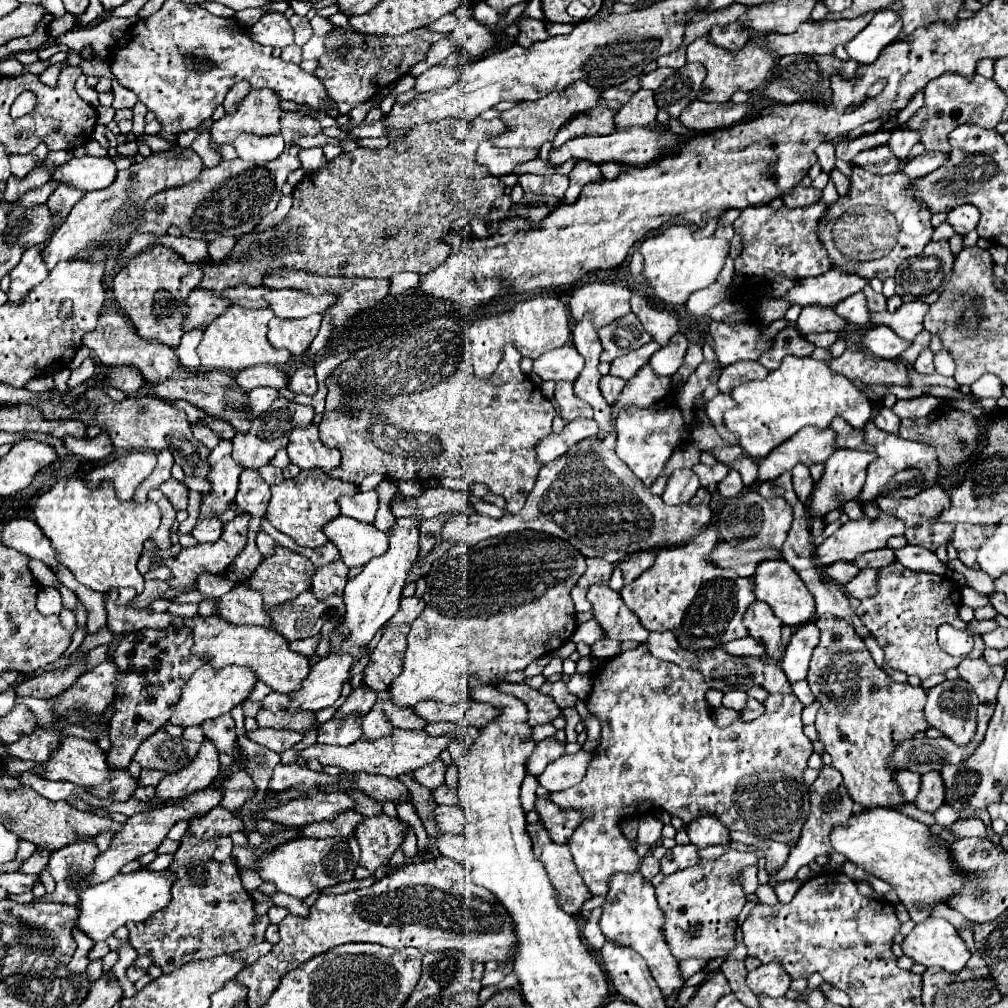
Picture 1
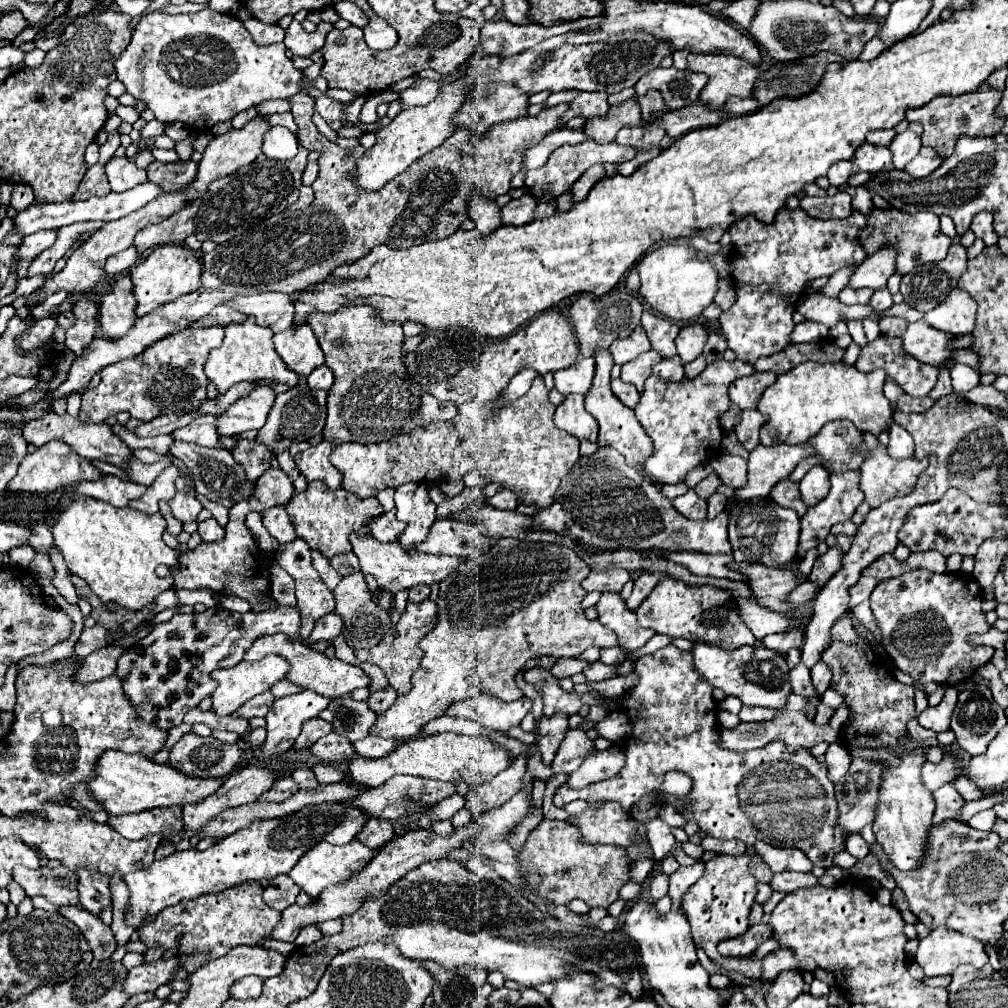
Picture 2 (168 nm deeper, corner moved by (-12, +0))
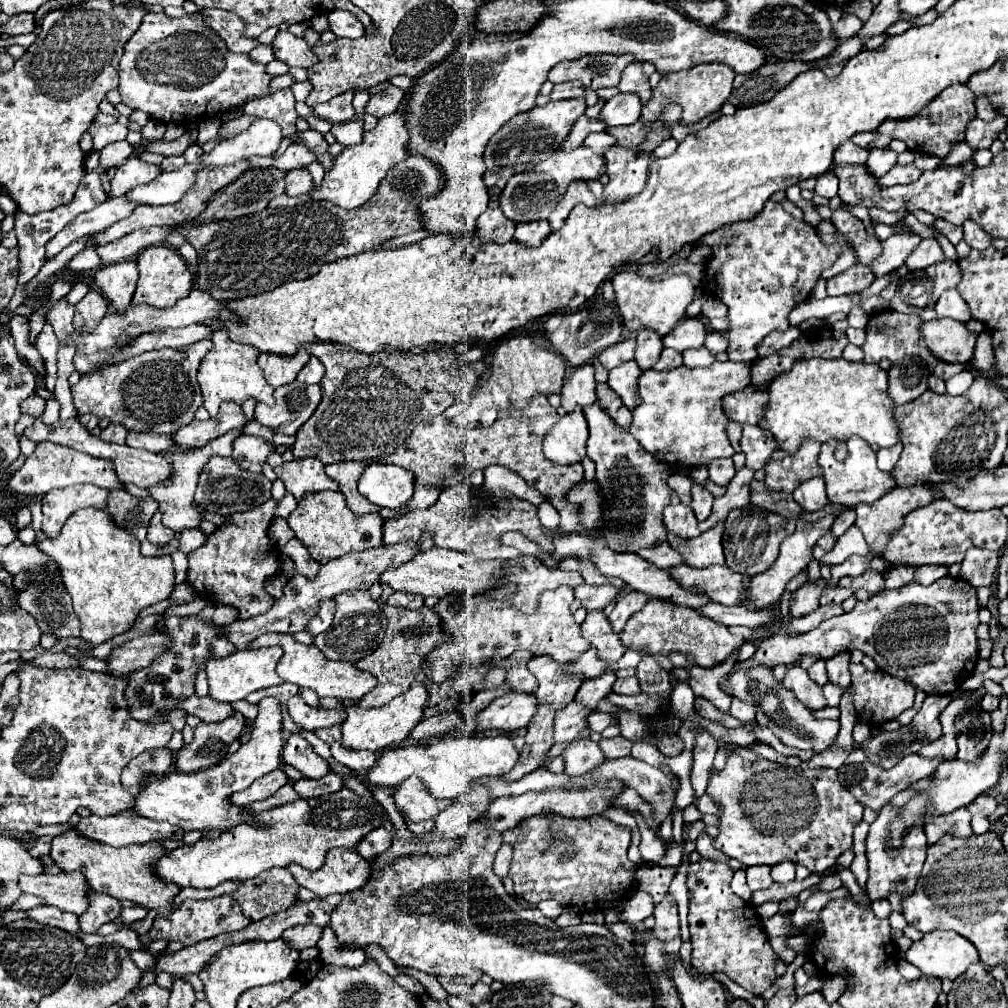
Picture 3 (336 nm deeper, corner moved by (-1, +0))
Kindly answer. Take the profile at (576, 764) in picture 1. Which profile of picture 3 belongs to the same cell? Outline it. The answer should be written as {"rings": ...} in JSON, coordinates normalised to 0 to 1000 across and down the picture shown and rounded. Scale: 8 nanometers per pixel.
{"rings":[[[626,750],[612,752],[612,754],[602,752],[600,758],[596,758],[594,762],[590,762],[584,768],[586,768],[588,774],[608,774],[610,772],[610,774],[616,774],[620,780],[630,782],[634,790],[642,798],[646,798],[646,802],[648,802],[648,813],[650,815],[658,815],[666,808],[666,802],[668,802],[668,796],[670,796],[670,788],[672,788],[670,782],[674,782],[674,778],[676,778],[676,774],[670,768],[662,768],[656,762],[648,762],[648,760],[644,760],[644,758],[636,756],[636,754],[630,754]]]}

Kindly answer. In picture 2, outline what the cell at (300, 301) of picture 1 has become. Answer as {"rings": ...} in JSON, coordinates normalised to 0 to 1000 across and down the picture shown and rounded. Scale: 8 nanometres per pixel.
{"rings":[[[280,290],[234,294],[224,302],[246,315],[252,315],[256,323],[266,323],[272,331],[286,327],[292,313],[290,294],[282,294]]]}

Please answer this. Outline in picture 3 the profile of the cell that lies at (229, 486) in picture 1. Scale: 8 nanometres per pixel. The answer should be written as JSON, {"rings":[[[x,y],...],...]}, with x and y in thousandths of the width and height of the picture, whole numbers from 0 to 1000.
{"rings":[[[239,431],[231,438],[231,456],[247,468],[259,468],[259,462],[265,456],[269,446],[271,446],[269,438],[263,438],[263,437],[253,435],[253,433]]]}

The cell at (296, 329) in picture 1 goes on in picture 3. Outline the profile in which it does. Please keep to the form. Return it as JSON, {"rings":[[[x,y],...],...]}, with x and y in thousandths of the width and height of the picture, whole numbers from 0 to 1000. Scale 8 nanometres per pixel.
{"rings":[[[303,345],[295,347],[295,351],[291,353],[271,353],[267,349],[261,349],[257,353],[257,363],[261,365],[263,369],[263,375],[265,379],[275,385],[275,383],[281,383],[281,381],[287,381],[295,375],[297,367],[307,359],[307,351]]]}

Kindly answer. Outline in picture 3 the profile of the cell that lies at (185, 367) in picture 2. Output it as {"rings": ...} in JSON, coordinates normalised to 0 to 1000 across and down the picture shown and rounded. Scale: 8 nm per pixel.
{"rings":[[[203,335],[180,347],[160,345],[142,349],[132,357],[102,365],[100,369],[82,371],[78,381],[70,383],[74,407],[78,413],[94,411],[134,429],[176,429],[193,415],[195,405],[201,401],[195,367],[197,359],[209,345],[209,337]]]}

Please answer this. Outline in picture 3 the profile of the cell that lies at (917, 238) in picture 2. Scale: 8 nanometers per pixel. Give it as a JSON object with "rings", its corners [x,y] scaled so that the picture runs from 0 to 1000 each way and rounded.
{"rings":[[[916,236],[914,242],[908,246],[908,250],[904,250],[900,256],[898,256],[898,264],[902,268],[912,268],[912,266],[920,266],[932,258],[936,258],[936,248],[934,244],[930,242],[928,236]]]}

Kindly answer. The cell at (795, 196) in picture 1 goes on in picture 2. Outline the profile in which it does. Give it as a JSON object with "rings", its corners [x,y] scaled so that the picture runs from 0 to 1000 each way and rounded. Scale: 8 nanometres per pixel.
{"rings":[[[831,190],[829,194],[821,196],[821,216],[841,216],[845,212],[845,196],[841,190]]]}

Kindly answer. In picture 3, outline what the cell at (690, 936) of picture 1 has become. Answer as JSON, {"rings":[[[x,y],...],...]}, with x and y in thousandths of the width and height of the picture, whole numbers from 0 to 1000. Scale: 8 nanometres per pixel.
{"rings":[[[699,853],[688,855],[682,865],[684,881],[684,923],[688,937],[686,956],[693,964],[719,964],[727,974],[741,984],[753,988],[769,972],[769,944],[757,927],[757,915],[745,899],[725,883],[727,863],[715,855]]]}

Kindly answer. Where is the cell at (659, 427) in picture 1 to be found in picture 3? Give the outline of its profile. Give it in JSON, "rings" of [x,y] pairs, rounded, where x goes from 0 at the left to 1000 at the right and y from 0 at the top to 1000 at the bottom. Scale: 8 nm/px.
{"rings":[[[725,357],[707,359],[701,365],[674,363],[662,369],[640,367],[634,373],[636,401],[628,407],[624,429],[628,429],[630,437],[634,437],[634,440],[650,452],[650,456],[674,464],[699,462],[707,454],[727,452],[729,448],[719,429],[723,417],[717,411],[715,395],[723,389],[737,387],[743,379],[743,361]]]}

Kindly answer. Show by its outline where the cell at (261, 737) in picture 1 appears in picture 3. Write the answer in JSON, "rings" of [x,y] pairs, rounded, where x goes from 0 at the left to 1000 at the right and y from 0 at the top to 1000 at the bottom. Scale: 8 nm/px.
{"rings":[[[297,690],[287,692],[285,706],[287,706],[289,714],[305,726],[311,726],[314,722],[326,722],[326,720],[342,714],[342,704],[324,704],[324,702],[313,704],[313,702],[307,702]]]}

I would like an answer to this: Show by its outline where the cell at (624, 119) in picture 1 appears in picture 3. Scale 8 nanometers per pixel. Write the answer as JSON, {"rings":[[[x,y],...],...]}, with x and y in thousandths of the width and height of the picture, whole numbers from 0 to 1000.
{"rings":[[[610,143],[600,151],[604,183],[596,200],[618,200],[640,187],[646,153],[638,147],[616,147]]]}

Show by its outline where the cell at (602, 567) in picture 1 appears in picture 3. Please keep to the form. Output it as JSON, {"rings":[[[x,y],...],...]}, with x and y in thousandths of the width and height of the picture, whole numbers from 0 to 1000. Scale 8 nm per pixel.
{"rings":[[[574,579],[568,585],[570,585],[570,593],[576,595],[576,601],[582,607],[586,607],[586,605],[598,605],[612,591],[612,583],[608,579],[596,579],[596,581]]]}

